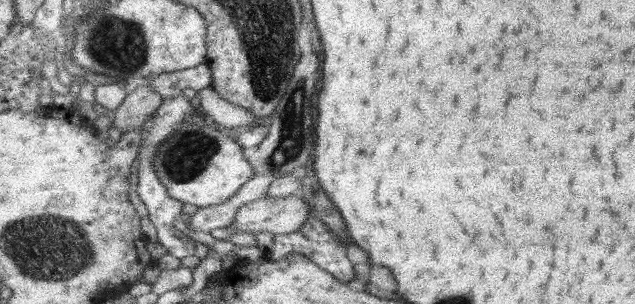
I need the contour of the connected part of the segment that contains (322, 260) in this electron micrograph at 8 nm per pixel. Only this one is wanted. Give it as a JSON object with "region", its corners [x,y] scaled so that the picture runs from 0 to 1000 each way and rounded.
{"region":[[[487,717],[479,743],[468,763],[458,770],[436,770],[430,780],[430,799],[420,822],[420,849],[427,859],[450,852],[457,836],[474,832],[501,868],[509,888],[520,895],[528,914],[546,931],[559,914],[556,862],[546,845],[546,803],[529,783],[526,770],[506,720]]]}

